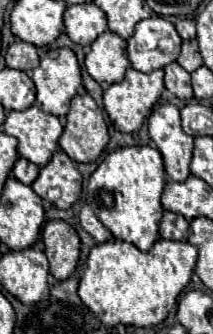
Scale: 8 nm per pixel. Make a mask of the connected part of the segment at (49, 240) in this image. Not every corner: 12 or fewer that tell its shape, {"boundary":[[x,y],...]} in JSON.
{"boundary":[[47,221],[43,243],[51,275],[67,279],[79,259],[77,231]]}

